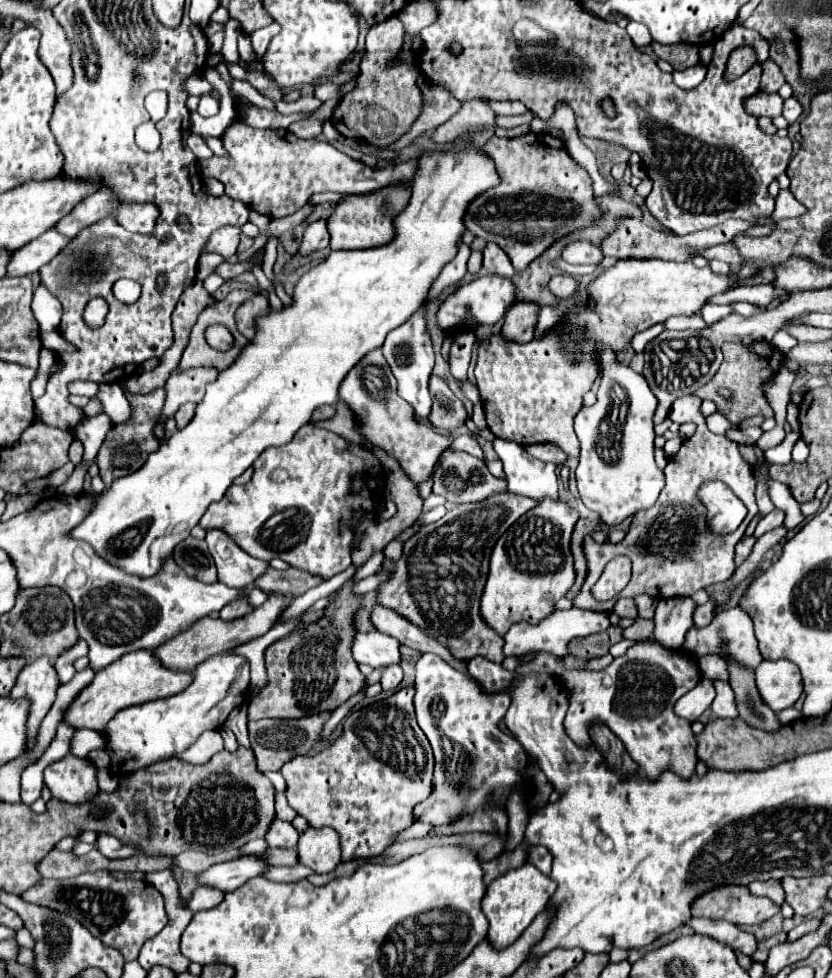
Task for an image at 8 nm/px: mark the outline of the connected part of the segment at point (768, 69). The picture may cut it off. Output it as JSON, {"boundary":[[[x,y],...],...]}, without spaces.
{"boundary":[[[766,60],[766,62],[762,64],[762,68],[764,68],[762,84],[760,84],[760,86],[762,86],[762,92],[778,92],[778,88],[786,82],[782,70],[780,70],[772,60]]]}

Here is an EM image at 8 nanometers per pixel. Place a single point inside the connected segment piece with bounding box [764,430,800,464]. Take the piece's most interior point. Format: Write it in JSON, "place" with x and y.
{"place":[783,452]}

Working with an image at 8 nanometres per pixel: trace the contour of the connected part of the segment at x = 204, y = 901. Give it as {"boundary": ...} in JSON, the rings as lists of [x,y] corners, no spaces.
{"boundary":[[[200,886],[200,888],[196,888],[196,890],[192,892],[192,896],[190,896],[190,900],[188,900],[188,908],[190,908],[192,912],[211,909],[222,902],[222,896],[224,896],[222,890]]]}

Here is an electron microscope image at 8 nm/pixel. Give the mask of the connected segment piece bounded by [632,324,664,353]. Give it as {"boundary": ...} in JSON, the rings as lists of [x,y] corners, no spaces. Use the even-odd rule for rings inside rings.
{"boundary":[[[656,324],[656,326],[636,334],[632,339],[632,348],[635,353],[642,353],[648,342],[654,340],[662,330],[664,330],[664,324]]]}

